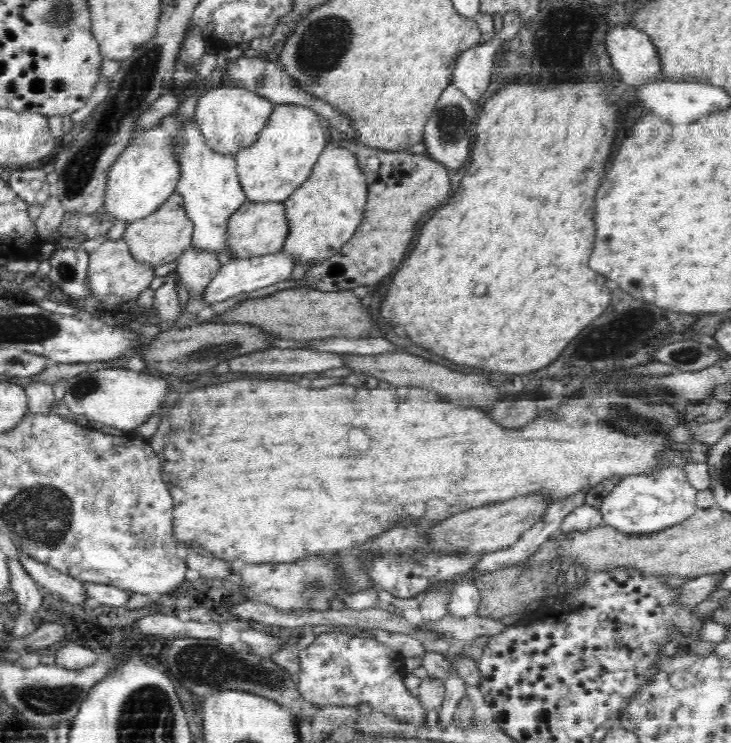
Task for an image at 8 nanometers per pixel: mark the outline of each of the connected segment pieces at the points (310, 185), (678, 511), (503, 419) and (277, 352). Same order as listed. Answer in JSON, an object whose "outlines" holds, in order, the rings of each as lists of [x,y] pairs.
{"outlines":[[[[328,142],[308,178],[286,198],[291,232],[283,246],[297,254],[299,264],[320,262],[330,254],[336,254],[362,222],[370,182],[359,159],[348,148]]],[[[656,462],[648,470],[628,474],[605,495],[601,506],[603,525],[621,533],[644,535],[656,533],[686,521],[698,508],[696,487],[692,486],[680,464]]],[[[529,395],[524,398],[518,397],[520,400],[512,398],[512,400],[506,400],[502,404],[495,406],[495,412],[490,414],[490,418],[502,426],[502,428],[510,428],[510,430],[520,430],[520,428],[526,428],[532,424],[536,416],[536,404],[539,399],[532,398]]],[[[270,348],[247,355],[236,355],[229,359],[231,372],[261,373],[276,375],[323,373],[324,370],[347,366],[352,354],[346,352],[324,352],[315,348]]]]}

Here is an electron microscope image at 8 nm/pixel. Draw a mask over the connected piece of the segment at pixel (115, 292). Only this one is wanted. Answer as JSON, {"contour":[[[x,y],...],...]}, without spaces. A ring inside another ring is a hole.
{"contour":[[[123,236],[117,240],[108,239],[89,254],[89,285],[92,286],[97,302],[107,313],[125,301],[138,299],[151,286],[155,267],[152,262],[136,259],[131,253],[130,243]]]}

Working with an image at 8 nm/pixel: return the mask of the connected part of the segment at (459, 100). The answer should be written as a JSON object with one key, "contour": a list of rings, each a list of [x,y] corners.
{"contour":[[[448,86],[441,94],[432,116],[426,123],[422,143],[425,144],[425,156],[446,167],[452,174],[460,171],[464,164],[470,162],[470,146],[474,136],[476,108],[472,101],[456,87]]]}

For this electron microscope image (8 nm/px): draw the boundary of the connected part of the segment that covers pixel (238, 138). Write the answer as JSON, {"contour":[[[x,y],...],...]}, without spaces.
{"contour":[[[222,82],[198,98],[195,104],[194,120],[200,127],[205,144],[208,147],[222,154],[232,154],[235,156],[242,148],[248,147],[254,142],[253,139],[256,138],[256,134],[260,132],[261,127],[268,120],[268,114],[272,112],[272,106],[273,103],[271,101],[256,91],[250,91],[248,88],[240,87],[238,84]]]}

